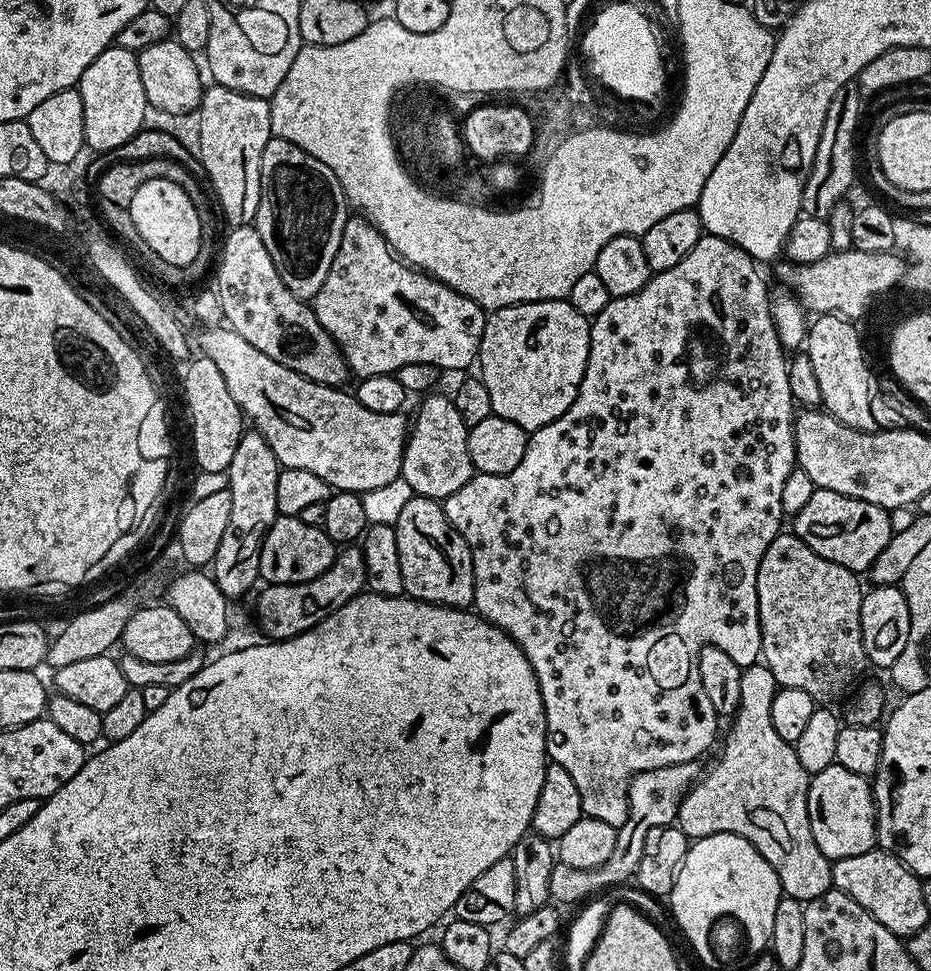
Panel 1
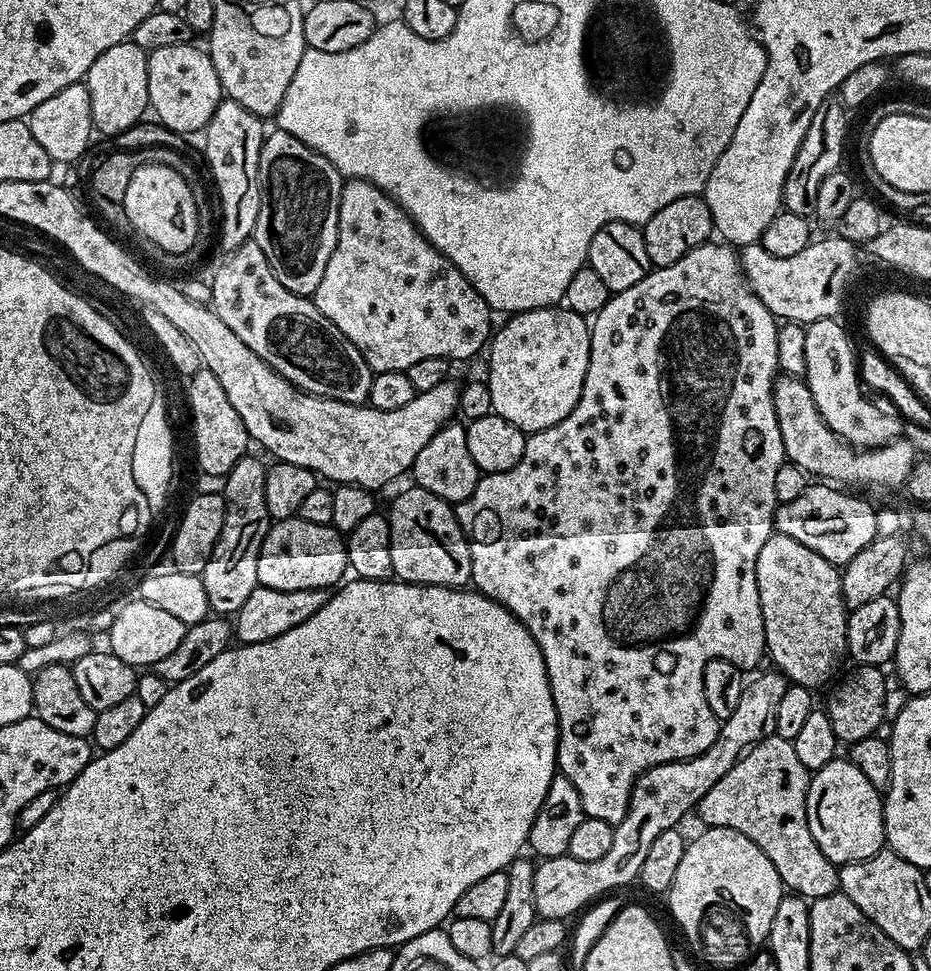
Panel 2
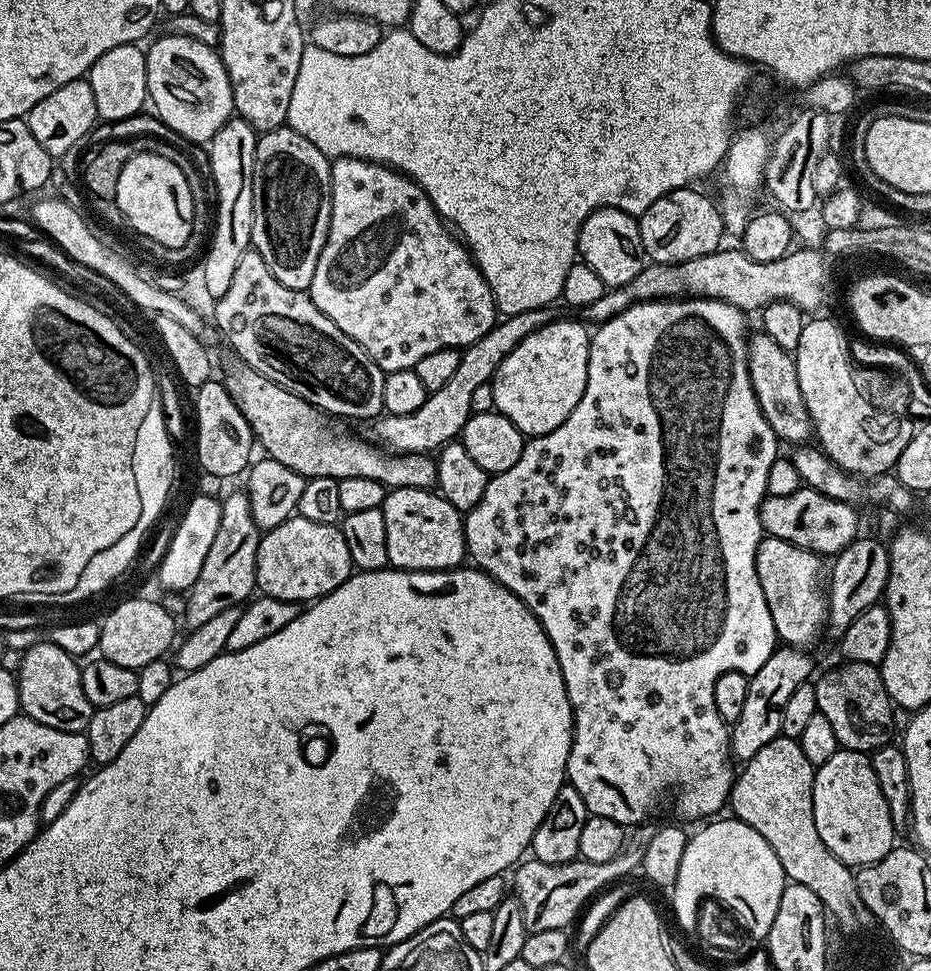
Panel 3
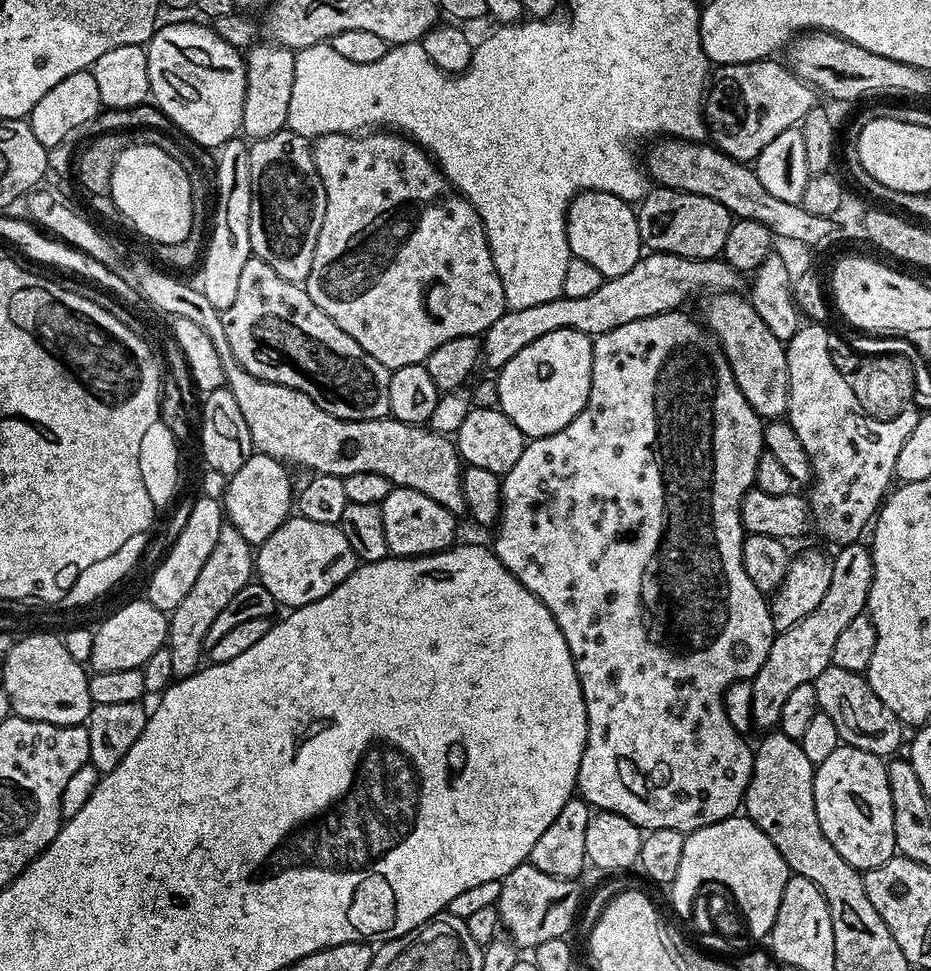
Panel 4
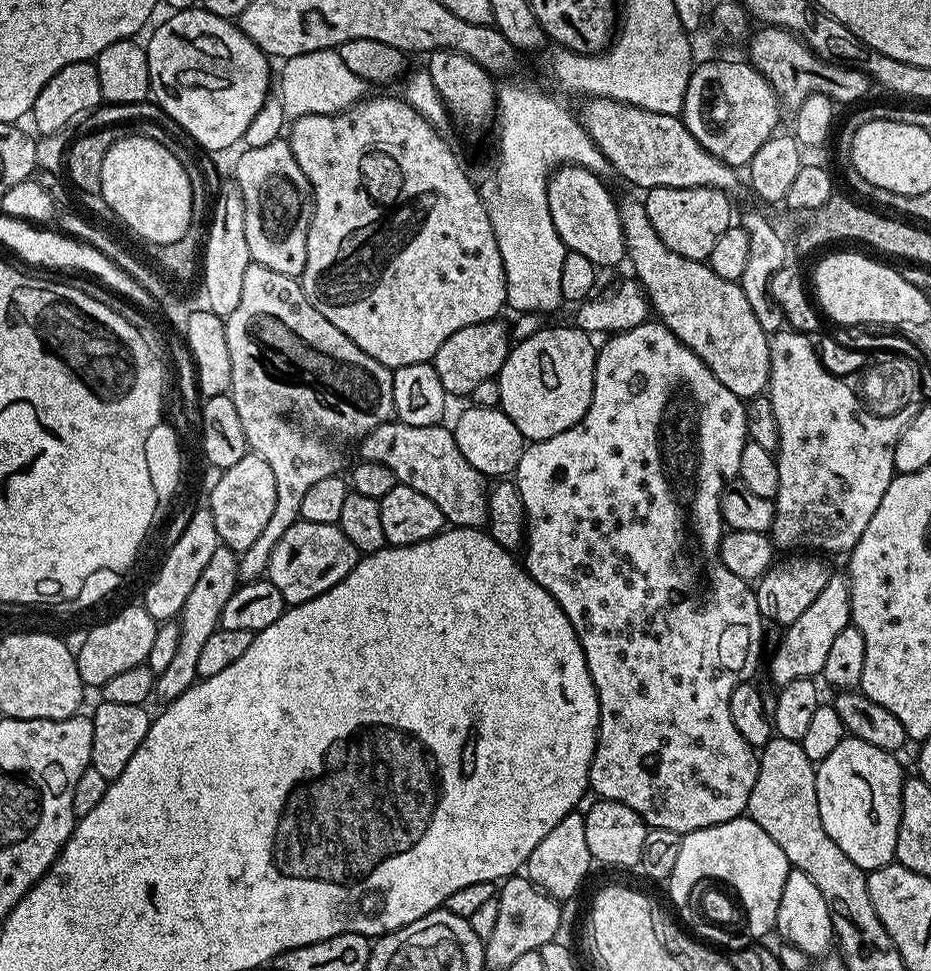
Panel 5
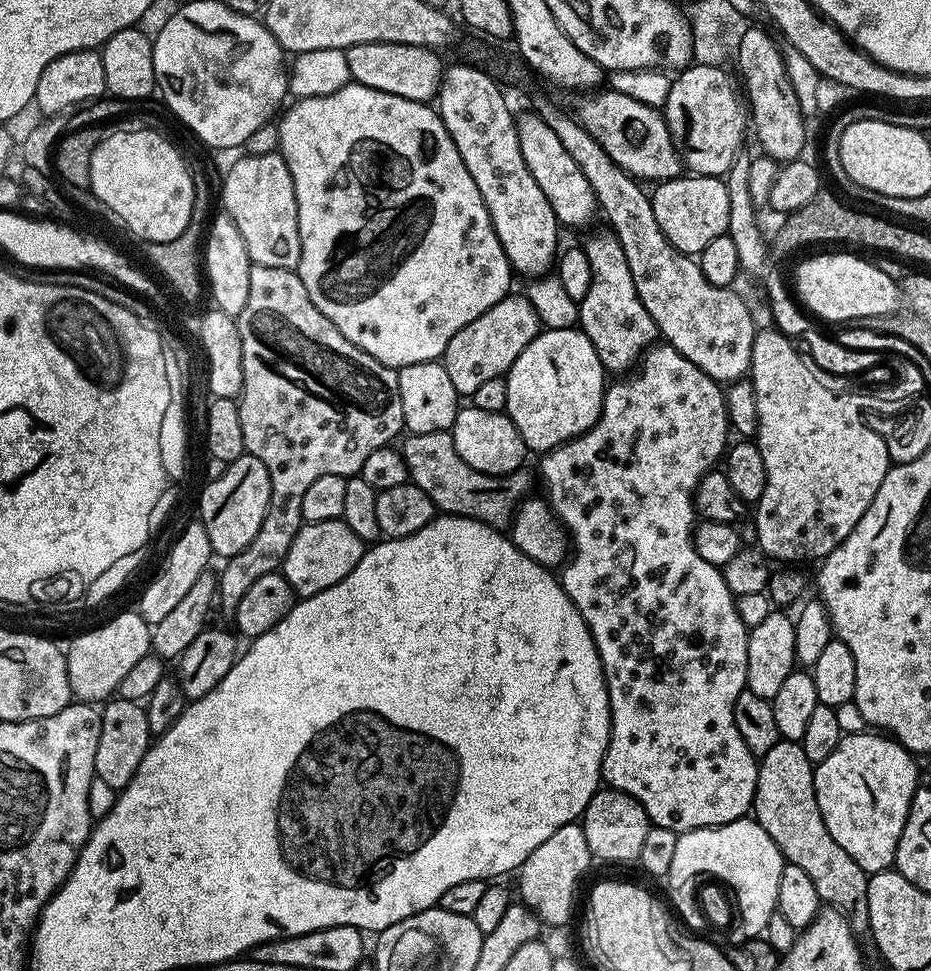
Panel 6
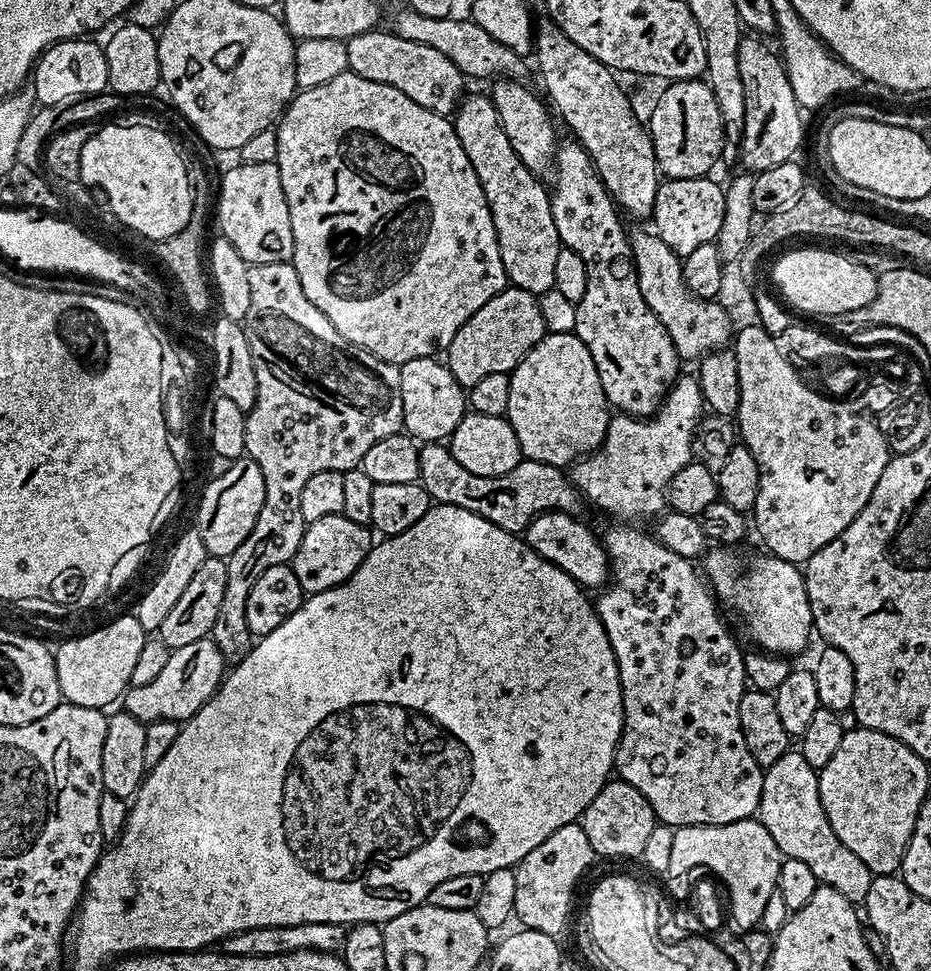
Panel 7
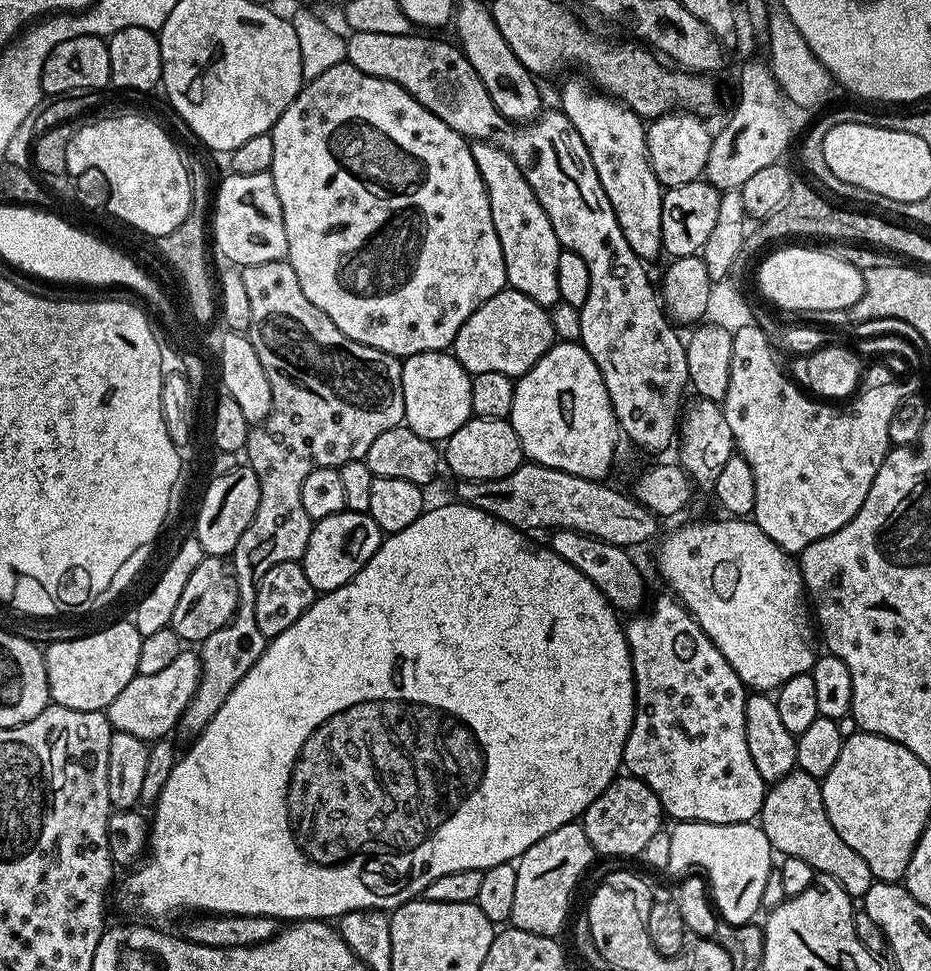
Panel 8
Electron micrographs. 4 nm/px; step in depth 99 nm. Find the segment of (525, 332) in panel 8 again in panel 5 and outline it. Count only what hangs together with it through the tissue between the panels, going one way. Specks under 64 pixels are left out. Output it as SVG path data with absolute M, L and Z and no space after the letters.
M497 318L478 322L474 326L462 326L462 330L450 334L450 338L446 338L442 346L438 346L430 363L434 366L438 378L442 378L442 386L449 397L471 397L472 391L482 382L499 377L502 366L514 347L509 325L504 325L502 321L503 319Z

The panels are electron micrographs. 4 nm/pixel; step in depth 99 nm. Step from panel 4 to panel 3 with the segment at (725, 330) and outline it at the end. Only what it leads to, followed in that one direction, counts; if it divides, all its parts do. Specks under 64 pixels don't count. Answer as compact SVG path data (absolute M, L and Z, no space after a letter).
M757 334L756 337L753 335L748 345L748 373L750 382L754 386L754 394L758 398L758 406L762 410L766 422L770 422L777 441L784 443L785 440L788 446L799 446L805 443L813 435L812 423L810 414L802 402L802 389L798 386L798 370L793 353L782 350L782 346L778 346L778 342L774 342L774 338L763 334Z

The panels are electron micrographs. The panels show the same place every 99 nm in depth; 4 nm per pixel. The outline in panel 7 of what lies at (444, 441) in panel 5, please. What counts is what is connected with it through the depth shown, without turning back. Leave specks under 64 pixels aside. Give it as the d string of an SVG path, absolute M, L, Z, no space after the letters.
M440 442L425 443L420 450L419 472L421 484L435 503L460 506L470 510L494 526L502 526L507 532L523 533L528 523L543 512L579 513L582 497L569 473L563 467L546 462L522 458L514 470L506 474L483 476L470 474L454 458L451 449Z

